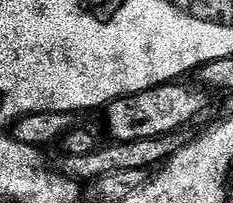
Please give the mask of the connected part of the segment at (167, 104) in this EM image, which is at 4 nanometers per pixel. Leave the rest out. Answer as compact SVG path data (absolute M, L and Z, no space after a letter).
M185 82L160 84L151 90L143 90L139 94L124 96L113 100L104 109L105 124L116 143L139 142L143 138L159 138L169 136L173 132L188 129L188 124L208 106L209 100L200 87L188 88Z

